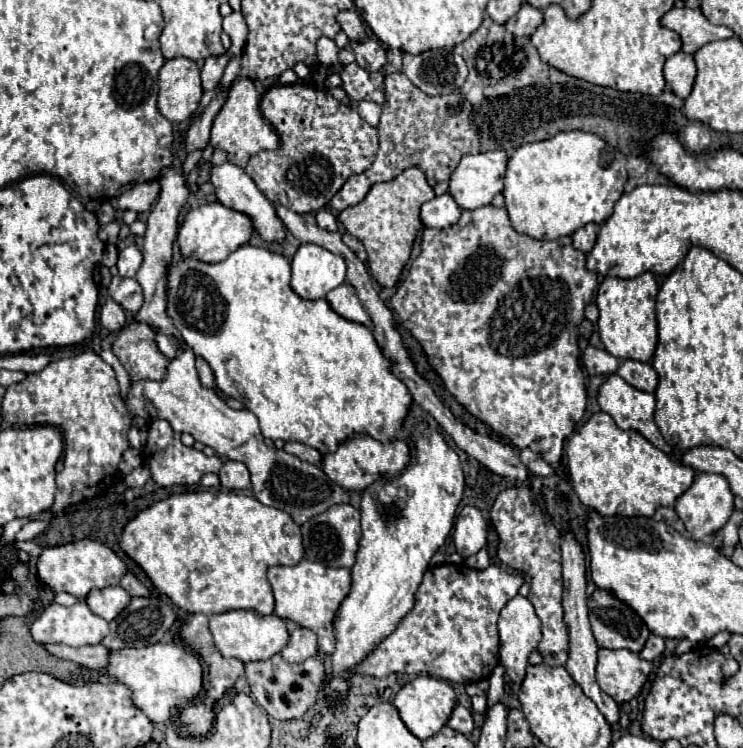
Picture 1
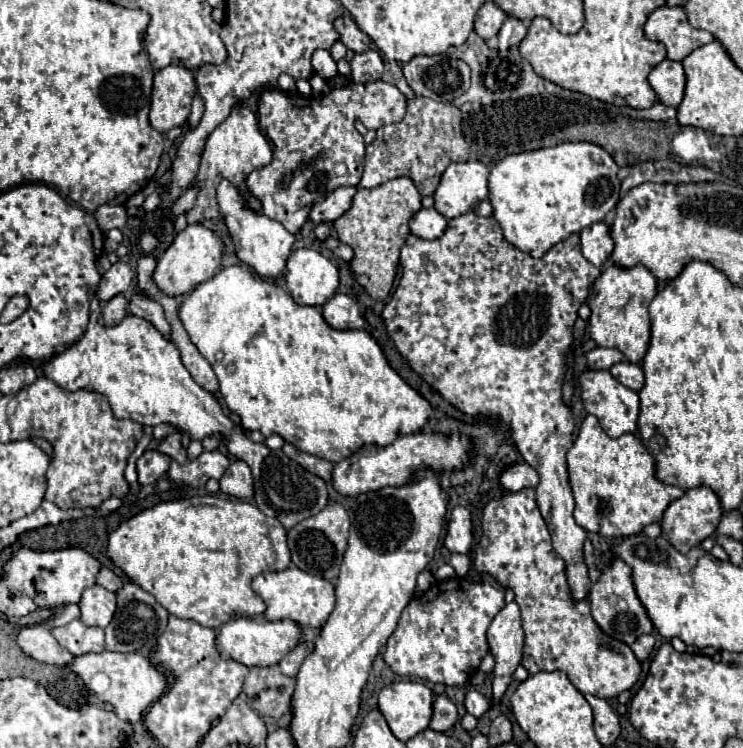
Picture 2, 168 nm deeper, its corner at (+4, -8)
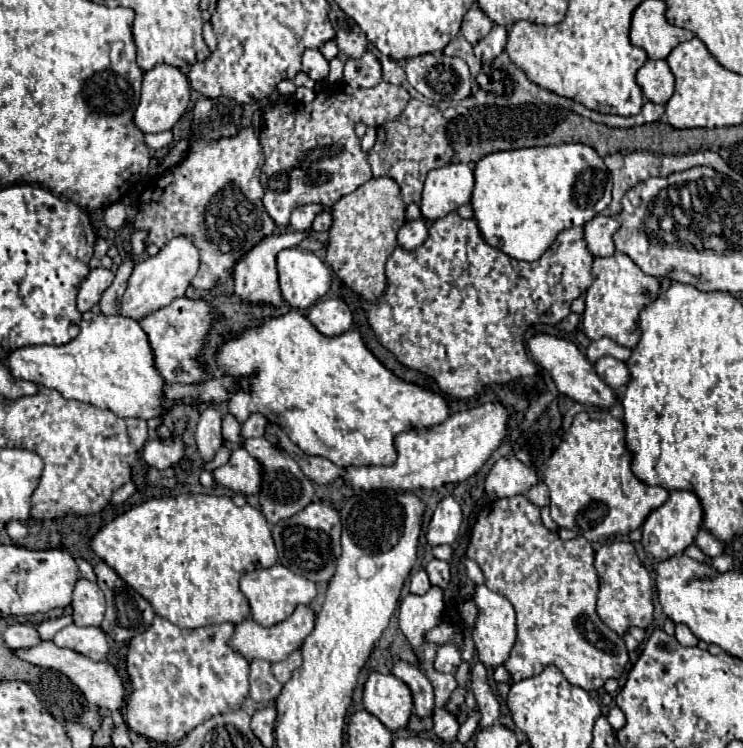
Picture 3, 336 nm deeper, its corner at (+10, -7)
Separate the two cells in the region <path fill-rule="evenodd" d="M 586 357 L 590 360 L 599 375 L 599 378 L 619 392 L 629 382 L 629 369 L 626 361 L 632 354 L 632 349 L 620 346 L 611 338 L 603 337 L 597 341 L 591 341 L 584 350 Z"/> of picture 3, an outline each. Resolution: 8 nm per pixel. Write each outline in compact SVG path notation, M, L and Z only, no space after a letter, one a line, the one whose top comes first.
M603 337L600 340L591 341L584 352L592 364L605 356L613 356L617 360L626 362L632 354L632 349L620 346L617 342L611 340L611 338Z
M605 356L599 358L593 365L599 378L616 392L623 390L629 382L629 369L626 362L617 360L613 356Z

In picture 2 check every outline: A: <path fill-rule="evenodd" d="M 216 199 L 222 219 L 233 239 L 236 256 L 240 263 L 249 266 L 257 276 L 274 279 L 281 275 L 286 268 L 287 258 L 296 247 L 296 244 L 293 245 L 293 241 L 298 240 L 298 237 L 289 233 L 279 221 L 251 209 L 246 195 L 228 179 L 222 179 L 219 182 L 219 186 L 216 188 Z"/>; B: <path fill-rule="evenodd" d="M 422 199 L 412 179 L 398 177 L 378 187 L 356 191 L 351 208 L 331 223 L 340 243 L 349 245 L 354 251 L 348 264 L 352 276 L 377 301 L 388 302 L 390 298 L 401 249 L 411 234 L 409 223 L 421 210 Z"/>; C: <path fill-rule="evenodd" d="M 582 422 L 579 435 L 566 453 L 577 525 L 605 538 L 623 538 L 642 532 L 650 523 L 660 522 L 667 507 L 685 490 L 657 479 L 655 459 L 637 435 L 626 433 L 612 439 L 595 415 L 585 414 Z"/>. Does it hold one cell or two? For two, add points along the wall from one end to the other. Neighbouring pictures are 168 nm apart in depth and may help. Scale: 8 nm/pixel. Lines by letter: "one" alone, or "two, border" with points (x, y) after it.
A: one
B: one
C: one

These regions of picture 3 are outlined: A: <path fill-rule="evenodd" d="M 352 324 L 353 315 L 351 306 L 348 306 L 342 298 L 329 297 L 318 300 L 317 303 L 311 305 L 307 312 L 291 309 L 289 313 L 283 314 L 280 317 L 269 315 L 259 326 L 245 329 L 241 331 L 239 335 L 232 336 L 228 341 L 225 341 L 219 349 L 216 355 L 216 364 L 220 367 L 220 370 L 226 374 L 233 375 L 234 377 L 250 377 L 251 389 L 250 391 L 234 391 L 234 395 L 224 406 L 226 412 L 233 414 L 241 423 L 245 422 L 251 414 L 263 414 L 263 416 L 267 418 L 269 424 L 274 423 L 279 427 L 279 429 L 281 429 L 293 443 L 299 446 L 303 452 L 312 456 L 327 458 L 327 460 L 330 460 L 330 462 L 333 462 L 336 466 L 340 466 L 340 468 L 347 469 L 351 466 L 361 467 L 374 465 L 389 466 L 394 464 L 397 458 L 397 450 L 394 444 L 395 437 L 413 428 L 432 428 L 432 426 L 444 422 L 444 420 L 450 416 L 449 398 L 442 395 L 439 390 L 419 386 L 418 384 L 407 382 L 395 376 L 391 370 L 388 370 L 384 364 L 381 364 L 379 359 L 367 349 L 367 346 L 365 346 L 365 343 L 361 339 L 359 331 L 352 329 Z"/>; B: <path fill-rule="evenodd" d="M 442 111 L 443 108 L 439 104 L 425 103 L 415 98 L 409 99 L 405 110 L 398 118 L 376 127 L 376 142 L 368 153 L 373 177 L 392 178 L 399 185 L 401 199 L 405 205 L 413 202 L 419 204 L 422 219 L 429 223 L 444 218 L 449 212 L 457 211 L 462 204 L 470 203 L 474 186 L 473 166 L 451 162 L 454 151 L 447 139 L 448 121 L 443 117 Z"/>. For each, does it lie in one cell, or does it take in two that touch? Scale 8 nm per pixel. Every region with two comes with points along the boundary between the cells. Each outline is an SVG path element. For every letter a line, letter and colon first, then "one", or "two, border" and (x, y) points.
A: two, border (305, 312), (304, 314), (308, 320), (324, 335), (337, 335), (351, 329)
B: two, border (450, 163), (433, 168), (424, 177), (421, 197), (418, 203)

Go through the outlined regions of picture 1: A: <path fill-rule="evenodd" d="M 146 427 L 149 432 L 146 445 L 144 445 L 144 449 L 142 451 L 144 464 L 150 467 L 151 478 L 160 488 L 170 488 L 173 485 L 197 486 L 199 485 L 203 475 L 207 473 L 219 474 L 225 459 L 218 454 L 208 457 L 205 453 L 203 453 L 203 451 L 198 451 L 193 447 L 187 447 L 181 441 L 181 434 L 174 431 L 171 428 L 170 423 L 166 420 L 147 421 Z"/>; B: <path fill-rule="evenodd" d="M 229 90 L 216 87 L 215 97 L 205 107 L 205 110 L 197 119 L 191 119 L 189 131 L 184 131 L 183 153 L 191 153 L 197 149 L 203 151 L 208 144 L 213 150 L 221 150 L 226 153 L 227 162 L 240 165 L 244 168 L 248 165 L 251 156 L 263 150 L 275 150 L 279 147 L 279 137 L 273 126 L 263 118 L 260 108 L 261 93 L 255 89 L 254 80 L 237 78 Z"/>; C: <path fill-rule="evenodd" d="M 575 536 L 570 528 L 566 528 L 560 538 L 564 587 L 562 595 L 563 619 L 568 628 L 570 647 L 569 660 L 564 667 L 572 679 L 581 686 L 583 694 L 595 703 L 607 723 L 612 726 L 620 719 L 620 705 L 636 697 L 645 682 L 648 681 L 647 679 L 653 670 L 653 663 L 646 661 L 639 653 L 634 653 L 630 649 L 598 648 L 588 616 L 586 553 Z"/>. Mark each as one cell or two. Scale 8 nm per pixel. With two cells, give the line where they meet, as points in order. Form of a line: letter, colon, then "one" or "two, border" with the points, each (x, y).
A: one
B: two, border (228, 90), (226, 99), (212, 121), (209, 131), (210, 143)
C: two, border (598, 648), (596, 651), (594, 677), (598, 686), (620, 704)

